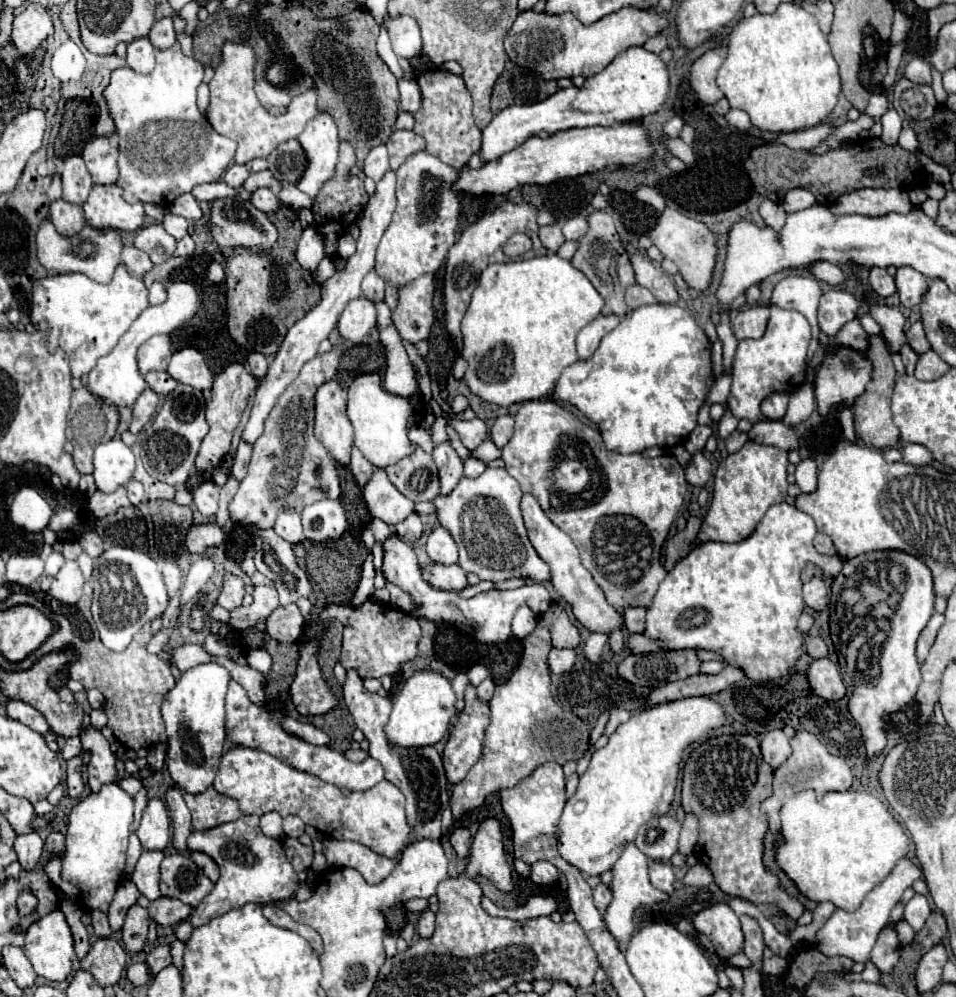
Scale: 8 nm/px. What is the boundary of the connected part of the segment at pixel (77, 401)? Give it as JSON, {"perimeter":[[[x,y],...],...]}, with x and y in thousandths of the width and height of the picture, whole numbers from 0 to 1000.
{"perimeter":[[[90,387],[75,393],[75,409],[73,409],[73,431],[75,431],[75,445],[77,445],[75,457],[84,475],[96,475],[98,449],[105,443],[113,443],[119,439],[123,423],[126,423],[123,407],[113,407],[105,403],[105,399],[100,399]]]}

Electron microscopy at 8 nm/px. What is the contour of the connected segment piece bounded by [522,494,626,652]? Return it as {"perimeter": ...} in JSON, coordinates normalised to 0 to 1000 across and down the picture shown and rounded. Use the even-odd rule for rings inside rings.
{"perimeter":[[[550,495],[546,499],[546,516],[548,516],[548,524],[552,530],[552,538],[554,544],[559,548],[559,552],[563,554],[563,558],[575,568],[575,584],[579,588],[579,592],[586,596],[586,600],[598,610],[598,616],[603,618],[603,622],[617,634],[632,634],[636,636],[636,646],[640,654],[651,654],[655,650],[655,640],[651,636],[653,630],[653,618],[634,604],[632,594],[628,592],[628,588],[621,584],[619,576],[609,568],[607,558],[605,558],[605,550],[600,548],[598,540],[588,534],[584,528],[579,528],[575,524],[575,520],[567,514],[565,506],[561,504],[561,499],[556,495]]]}

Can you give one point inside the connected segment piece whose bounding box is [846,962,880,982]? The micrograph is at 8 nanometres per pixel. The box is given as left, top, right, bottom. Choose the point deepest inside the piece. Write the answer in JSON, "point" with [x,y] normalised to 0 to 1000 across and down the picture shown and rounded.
{"point":[910,977]}

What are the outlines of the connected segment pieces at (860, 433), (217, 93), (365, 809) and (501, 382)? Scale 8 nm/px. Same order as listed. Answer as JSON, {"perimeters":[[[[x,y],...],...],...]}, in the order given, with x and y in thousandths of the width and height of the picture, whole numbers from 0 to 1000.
{"perimeters":[[[[918,337],[910,339],[908,359],[914,363],[912,383],[908,385],[906,393],[893,405],[893,427],[895,427],[895,437],[906,447],[914,447],[914,449],[925,451],[925,449],[937,447],[941,443],[941,433],[933,423],[933,411],[931,411],[933,391],[935,391],[935,385],[937,385],[937,371],[935,371],[935,365],[933,365],[933,359],[931,359],[931,353],[929,353],[927,345]]],[[[236,42],[232,48],[232,64],[226,68],[226,74],[222,82],[218,84],[220,86],[220,108],[218,108],[215,118],[228,134],[238,136],[249,144],[249,150],[245,156],[247,164],[257,164],[266,158],[278,158],[291,144],[312,138],[318,126],[333,114],[331,90],[324,88],[305,100],[299,114],[285,116],[268,98],[266,62],[268,62],[266,50],[262,46]]],[[[247,748],[232,758],[224,780],[224,790],[230,796],[247,800],[255,816],[274,818],[285,812],[293,814],[293,818],[310,816],[341,841],[377,845],[389,851],[393,857],[406,861],[414,861],[429,847],[431,830],[425,822],[423,796],[406,782],[400,782],[387,792],[360,798],[354,788],[337,784],[326,776],[308,772],[280,754]]],[[[582,255],[506,269],[500,287],[494,293],[492,307],[483,319],[483,357],[490,361],[490,371],[485,377],[490,389],[508,403],[521,407],[569,399],[586,379],[588,371],[605,361],[603,335],[630,313],[630,307],[632,299],[628,299],[617,281],[603,271],[596,261],[584,259]]]]}

